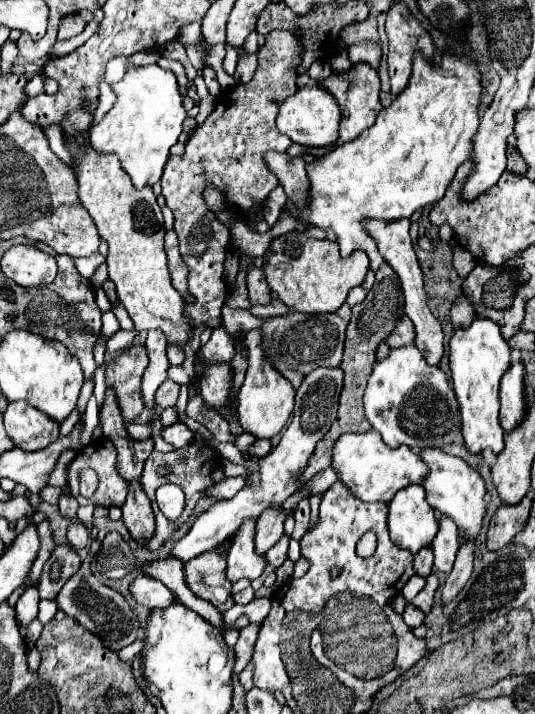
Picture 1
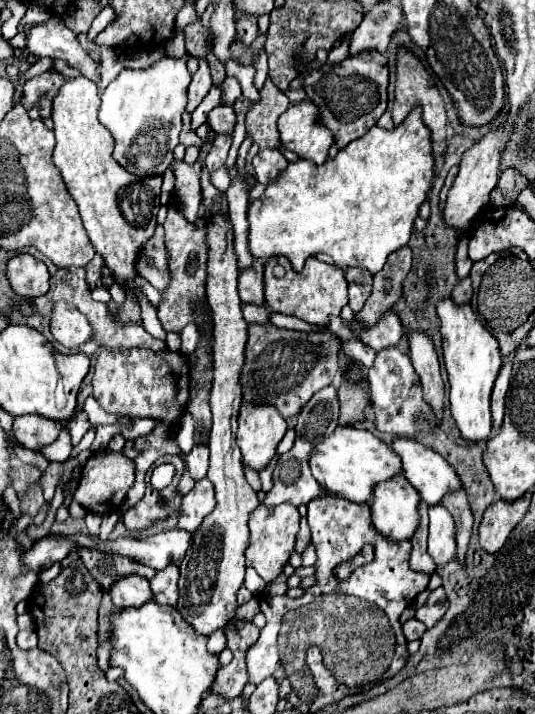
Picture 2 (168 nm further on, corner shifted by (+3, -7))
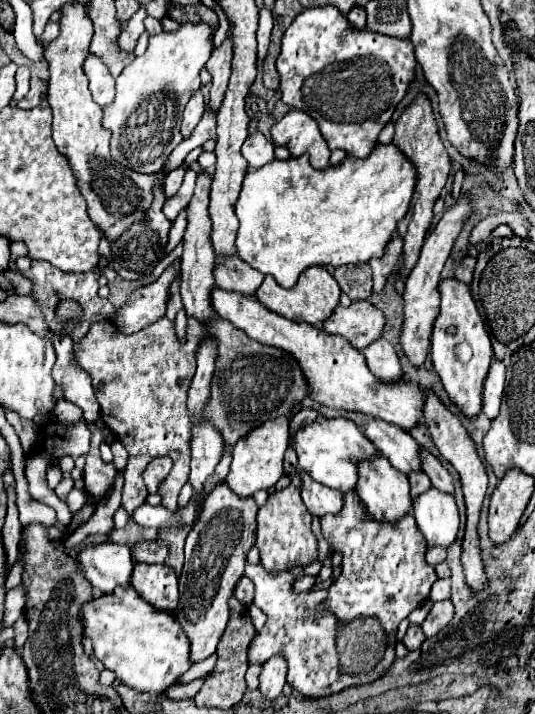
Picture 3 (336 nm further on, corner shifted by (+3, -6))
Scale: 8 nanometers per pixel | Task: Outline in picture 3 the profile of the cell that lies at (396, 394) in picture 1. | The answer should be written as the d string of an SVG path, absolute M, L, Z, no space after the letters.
M380 337L372 345L368 345L364 349L364 357L366 357L366 363L368 363L372 375L376 379L380 379L382 383L400 383L402 381L400 357L398 357L396 349L384 337Z

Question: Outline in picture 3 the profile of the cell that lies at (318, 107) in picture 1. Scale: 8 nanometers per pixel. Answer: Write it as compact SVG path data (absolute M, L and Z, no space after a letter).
M290 109L280 121L272 125L272 141L288 147L292 157L304 153L310 155L310 163L316 169L326 169L330 163L330 149L318 129L318 123L300 109Z

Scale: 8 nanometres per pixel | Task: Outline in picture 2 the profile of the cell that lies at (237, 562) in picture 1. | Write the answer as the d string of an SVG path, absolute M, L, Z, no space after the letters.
M282 502L280 506L264 506L260 504L250 514L250 546L246 550L246 566L252 566L260 578L270 584L278 574L282 574L284 566L290 560L290 554L296 546L296 534L300 530L300 512L290 502Z

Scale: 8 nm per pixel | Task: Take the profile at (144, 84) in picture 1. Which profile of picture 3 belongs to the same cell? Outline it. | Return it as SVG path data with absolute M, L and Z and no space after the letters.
M184 23L176 33L152 35L142 57L116 77L116 97L104 107L102 125L112 131L112 157L138 173L158 173L172 149L182 141L180 117L190 95L200 87L200 69L212 53L212 27Z

